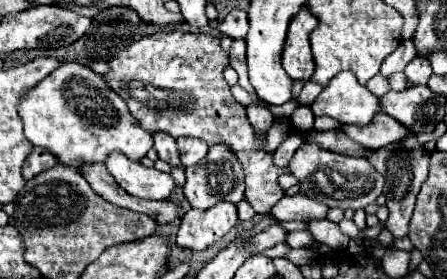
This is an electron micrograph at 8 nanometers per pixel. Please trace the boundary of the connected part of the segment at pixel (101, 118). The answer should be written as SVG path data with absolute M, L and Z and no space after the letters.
M65 62L53 74L45 76L37 86L25 92L25 96L17 102L19 118L25 126L25 136L33 146L41 146L57 154L59 162L65 166L73 166L75 170L81 170L79 166L85 162L105 162L105 154L109 150L121 150L129 160L141 160L147 150L153 146L153 136L139 126L139 122L129 114L123 98L113 94L109 86L105 86L105 80L101 74L95 74L91 68L77 64L77 62Z

